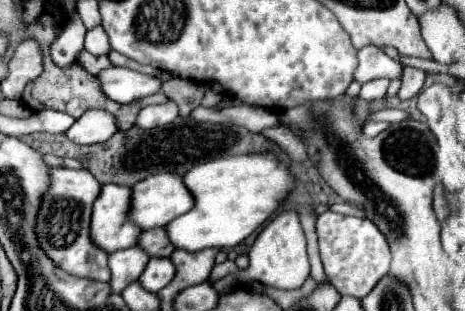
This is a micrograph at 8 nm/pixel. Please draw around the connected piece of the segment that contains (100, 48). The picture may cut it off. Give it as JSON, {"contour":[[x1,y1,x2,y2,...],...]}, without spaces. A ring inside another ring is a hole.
{"contour":[[96,27,86,33,86,43,84,49,88,49,92,55,108,55,110,53,110,43,108,35,104,33,102,27]]}

